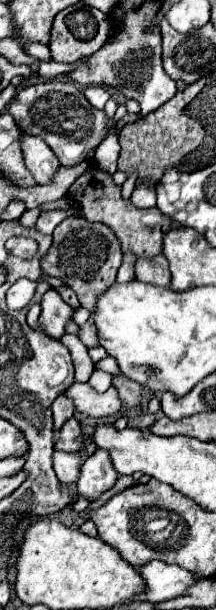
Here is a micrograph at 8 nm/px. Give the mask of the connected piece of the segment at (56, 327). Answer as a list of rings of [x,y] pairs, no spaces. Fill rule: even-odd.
[[[50,289],[46,291],[46,295],[42,297],[42,315],[40,315],[40,323],[44,327],[44,331],[54,337],[60,339],[66,333],[66,323],[72,321],[74,309],[70,305],[66,305],[62,301],[62,297]]]

